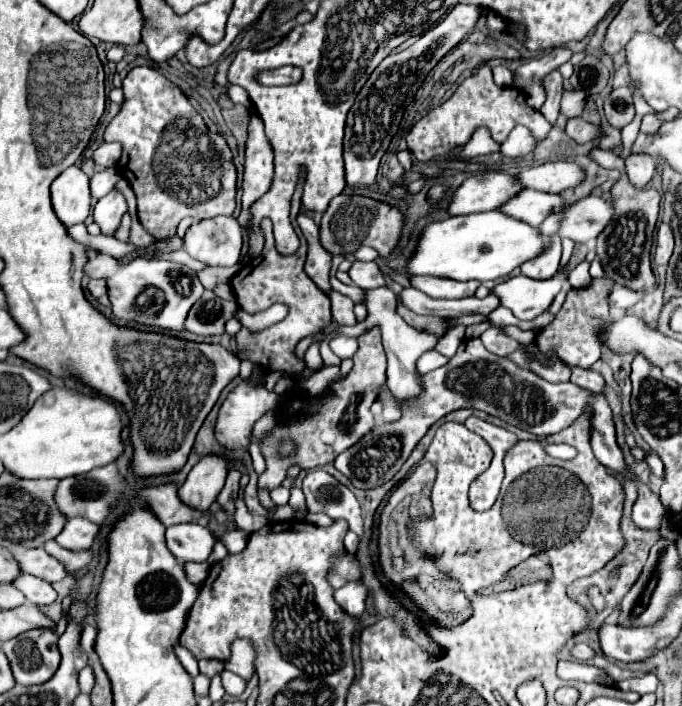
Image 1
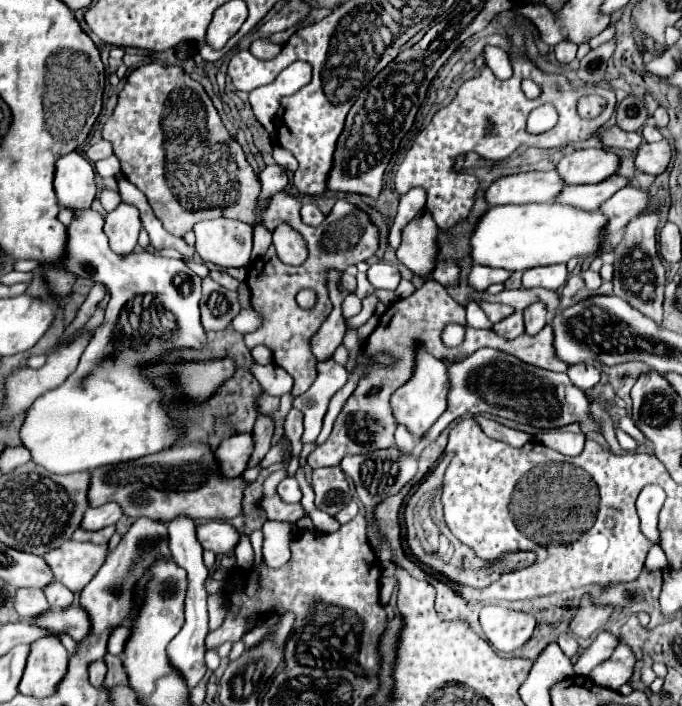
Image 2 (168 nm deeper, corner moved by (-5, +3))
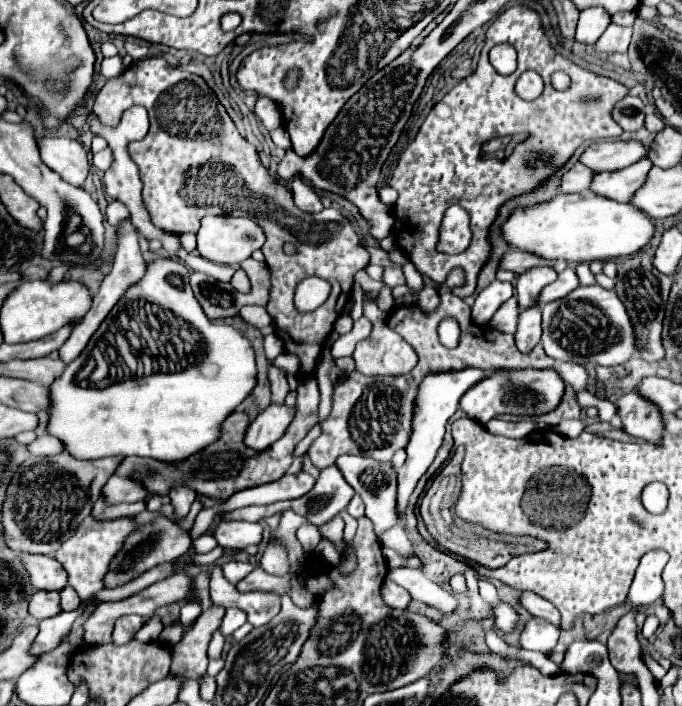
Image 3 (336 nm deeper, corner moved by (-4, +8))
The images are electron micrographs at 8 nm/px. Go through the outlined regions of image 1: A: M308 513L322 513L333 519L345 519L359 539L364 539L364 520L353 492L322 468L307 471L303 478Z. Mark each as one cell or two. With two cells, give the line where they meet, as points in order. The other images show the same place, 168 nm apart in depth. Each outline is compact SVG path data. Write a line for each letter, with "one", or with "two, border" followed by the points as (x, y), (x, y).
A: one

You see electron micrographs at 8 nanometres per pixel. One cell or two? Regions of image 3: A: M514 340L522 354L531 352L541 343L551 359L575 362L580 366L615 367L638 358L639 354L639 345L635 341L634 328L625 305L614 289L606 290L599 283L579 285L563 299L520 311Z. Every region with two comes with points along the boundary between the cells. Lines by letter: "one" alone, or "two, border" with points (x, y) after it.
A: two, border (541, 306), (539, 308), (541, 313), (540, 342)

